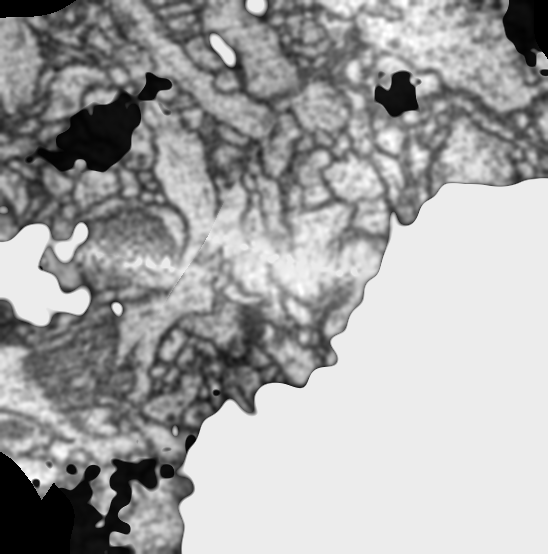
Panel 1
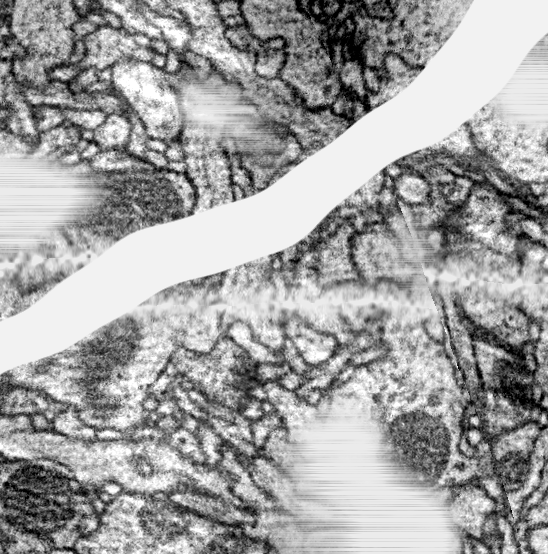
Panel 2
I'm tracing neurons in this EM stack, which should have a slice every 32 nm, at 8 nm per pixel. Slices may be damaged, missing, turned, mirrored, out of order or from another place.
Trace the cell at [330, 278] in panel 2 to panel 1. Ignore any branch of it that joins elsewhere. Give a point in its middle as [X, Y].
[307, 170]

